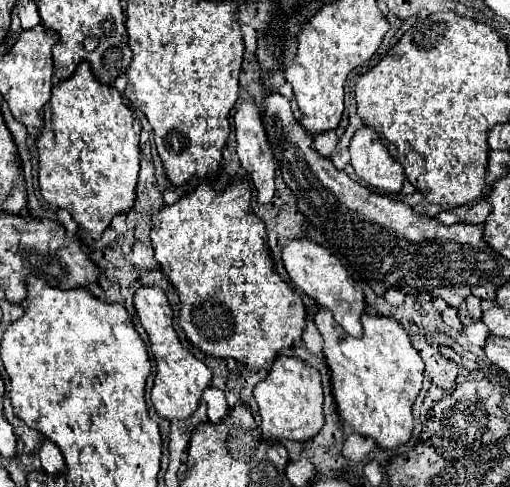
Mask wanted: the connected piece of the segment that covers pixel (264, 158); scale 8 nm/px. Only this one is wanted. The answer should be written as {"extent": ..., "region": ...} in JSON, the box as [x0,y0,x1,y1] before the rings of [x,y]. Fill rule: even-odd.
{"extent":[234,101,276,205],"region":[[[244,101],[238,107],[238,111],[234,115],[234,135],[236,135],[238,159],[240,159],[242,167],[250,173],[250,177],[254,181],[258,201],[262,205],[266,205],[274,197],[274,171],[276,171],[276,167],[274,167],[274,155],[272,155],[268,139],[266,139],[266,131],[264,131],[262,121],[260,121],[260,111],[252,101]]]}

